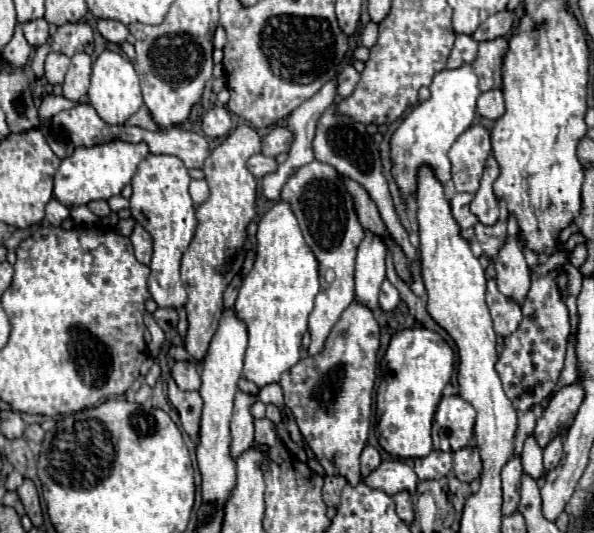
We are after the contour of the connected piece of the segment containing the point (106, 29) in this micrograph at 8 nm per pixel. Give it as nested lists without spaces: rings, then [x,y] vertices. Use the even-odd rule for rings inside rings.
[[[108,18],[98,20],[98,32],[100,32],[106,40],[110,40],[110,42],[114,42],[114,44],[122,44],[122,42],[126,40],[126,36],[128,36],[128,28],[126,28],[122,22],[108,20]]]

